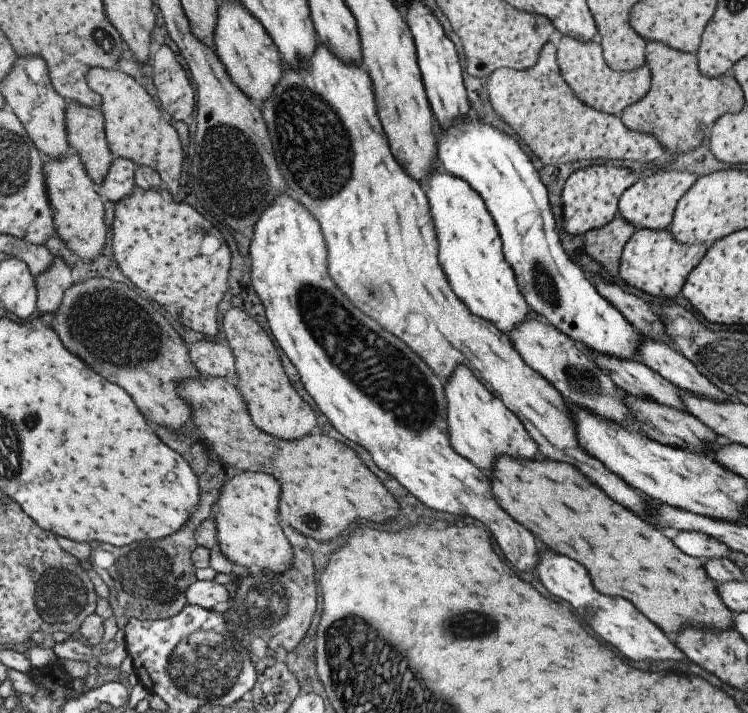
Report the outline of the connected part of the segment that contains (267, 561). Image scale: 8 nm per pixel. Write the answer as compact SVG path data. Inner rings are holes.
M242 471L223 484L215 501L217 512L212 519L216 546L227 560L251 573L261 570L281 574L289 566L292 550L278 520L279 495L280 484L262 472Z

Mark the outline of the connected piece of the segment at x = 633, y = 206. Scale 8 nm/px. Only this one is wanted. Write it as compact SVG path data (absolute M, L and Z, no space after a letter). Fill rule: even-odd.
M651 169L640 175L639 178L625 192L621 193L618 200L619 216L623 217L628 223L631 223L637 230L667 229L674 214L674 208L677 201L687 192L687 189L695 182L693 173L688 172L657 172Z

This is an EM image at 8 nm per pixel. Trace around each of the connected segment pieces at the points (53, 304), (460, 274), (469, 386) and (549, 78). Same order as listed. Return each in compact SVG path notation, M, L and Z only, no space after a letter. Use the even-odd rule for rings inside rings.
M53 257L50 267L34 276L36 288L36 315L52 313L61 304L65 289L76 281L72 268L61 259Z
M437 167L427 178L429 214L439 242L439 264L447 276L453 294L472 315L481 316L502 333L527 320L529 306L517 288L515 275L502 253L502 242L481 197L464 180Z
M457 365L444 386L446 425L451 448L485 473L490 473L498 456L536 461L538 448L519 419L493 396L466 366Z
M553 40L541 47L537 60L531 68L524 71L516 71L509 67L495 69L486 79L486 89L493 112L525 142L527 148L543 165L555 166L575 160L637 160L651 167L654 161L665 156L665 150L656 138L625 128L619 116L592 109L573 94L561 78Z

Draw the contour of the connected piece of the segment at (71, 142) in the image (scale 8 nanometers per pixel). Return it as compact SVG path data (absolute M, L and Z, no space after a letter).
M66 101L64 113L68 146L80 158L87 176L97 186L102 182L113 157L104 137L101 111Z

